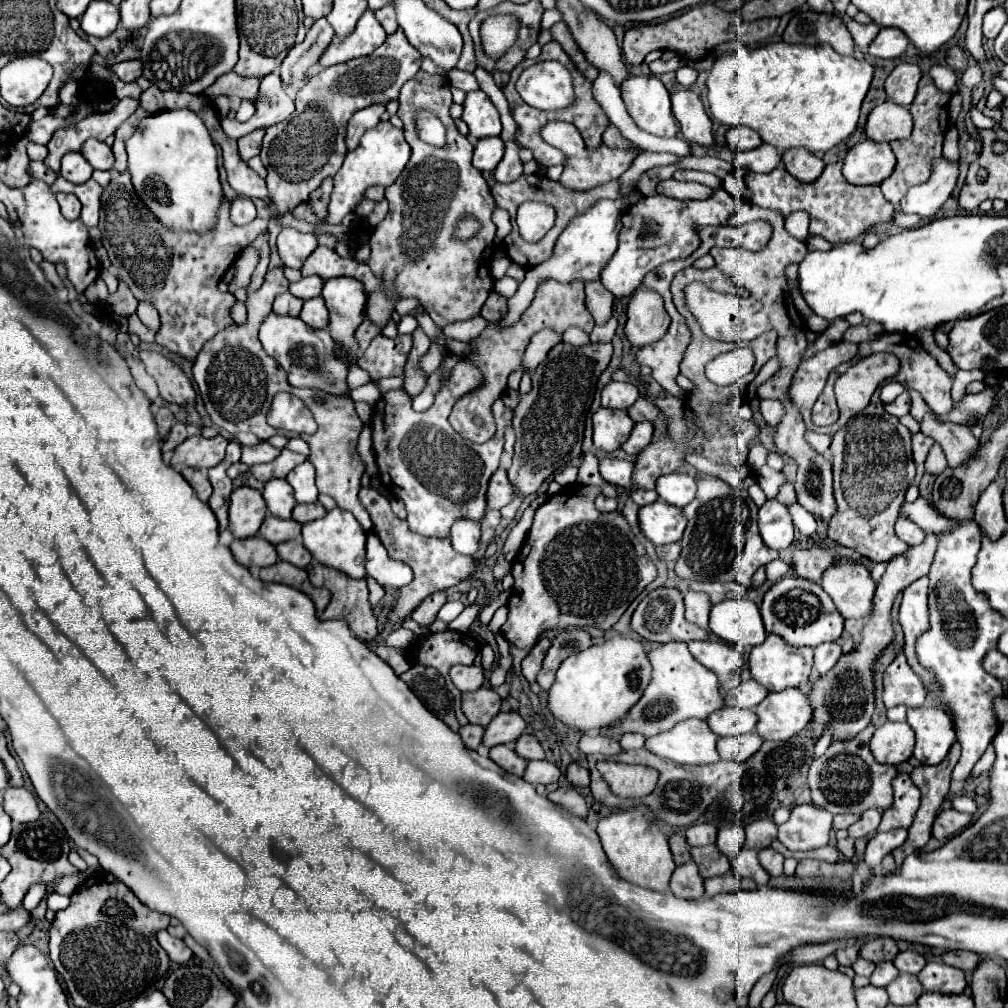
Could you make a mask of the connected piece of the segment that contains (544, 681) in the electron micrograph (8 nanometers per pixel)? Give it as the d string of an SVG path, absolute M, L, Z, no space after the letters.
M562 630L552 640L552 646L544 658L544 666L538 674L538 684L544 690L548 690L552 686L552 682L556 678L556 670L564 662L564 658L568 658L570 654L576 654L588 646L592 646L592 640L584 630Z

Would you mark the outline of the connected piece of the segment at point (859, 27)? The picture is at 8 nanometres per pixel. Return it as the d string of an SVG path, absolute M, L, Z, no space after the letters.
M848 20L846 26L848 26L848 32L852 34L856 46L858 46L862 52L868 50L868 44L876 38L876 34L878 34L878 30L880 30L880 26L874 24L874 22L872 22L872 24L858 24L856 20Z

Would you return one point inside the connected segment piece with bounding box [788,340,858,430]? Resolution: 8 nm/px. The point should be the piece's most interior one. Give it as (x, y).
(809, 380)

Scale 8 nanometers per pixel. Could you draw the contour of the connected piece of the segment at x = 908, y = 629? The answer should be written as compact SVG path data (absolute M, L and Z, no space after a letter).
M928 576L916 580L902 592L902 604L898 620L904 630L904 654L908 658L908 664L922 676L922 682L928 686L932 680L932 674L924 672L924 668L918 666L914 642L924 628L928 628Z

